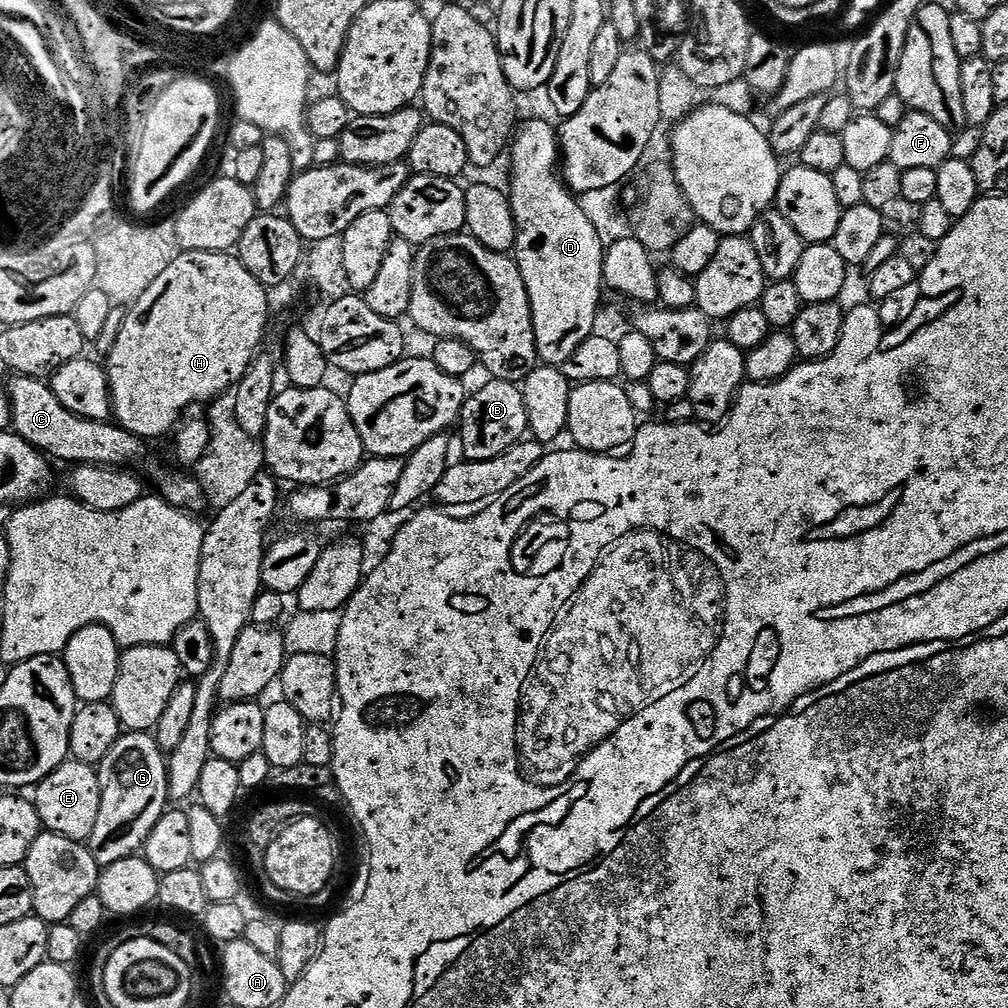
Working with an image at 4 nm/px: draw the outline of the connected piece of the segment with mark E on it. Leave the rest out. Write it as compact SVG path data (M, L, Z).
M75 758L65 760L62 766L58 766L58 770L54 770L54 774L35 785L34 803L41 825L47 831L56 832L67 839L87 842L94 834L102 806L101 783L101 773L93 765L83 764Z

